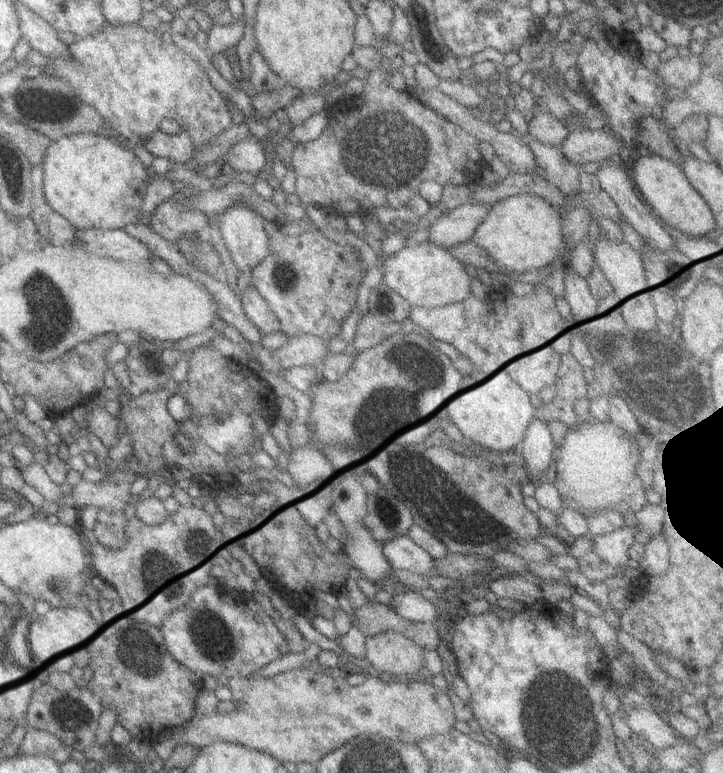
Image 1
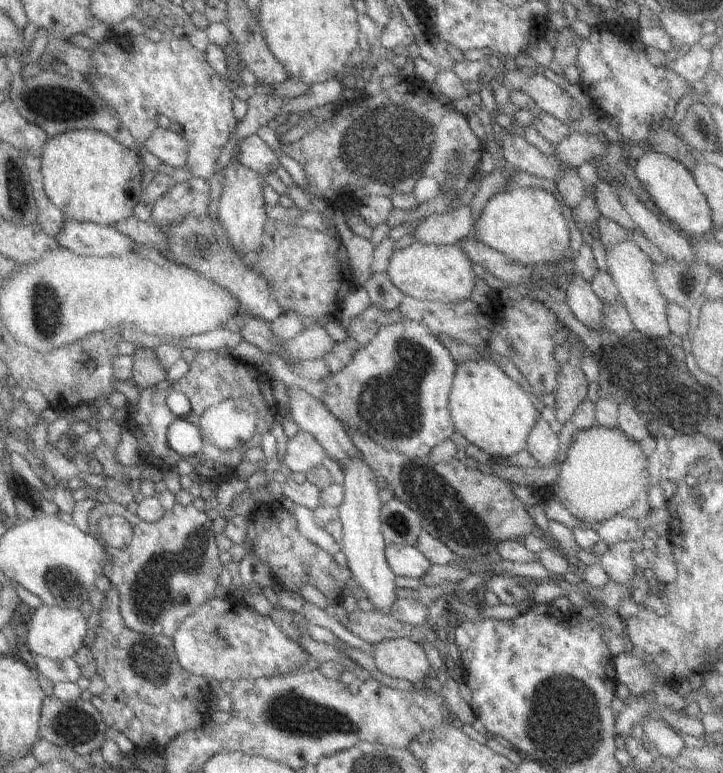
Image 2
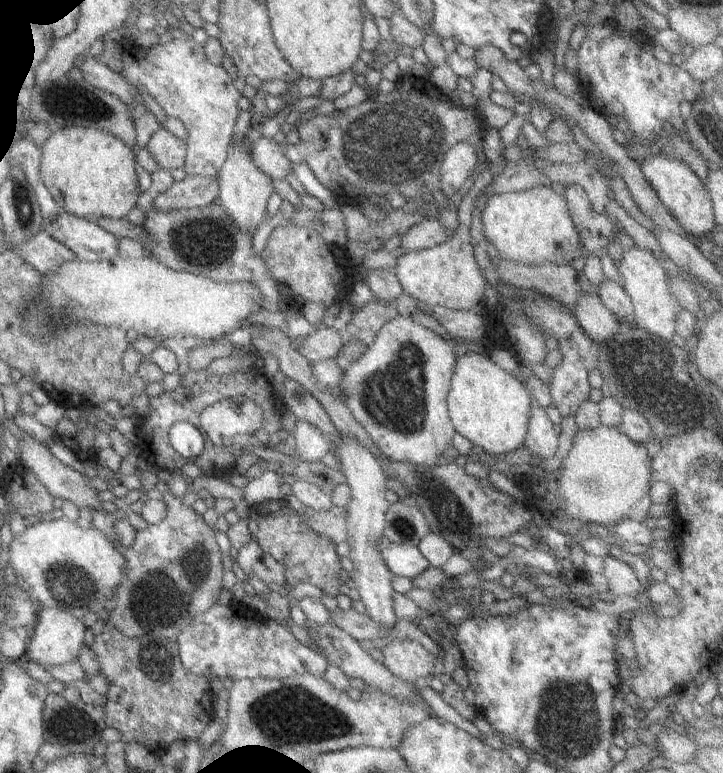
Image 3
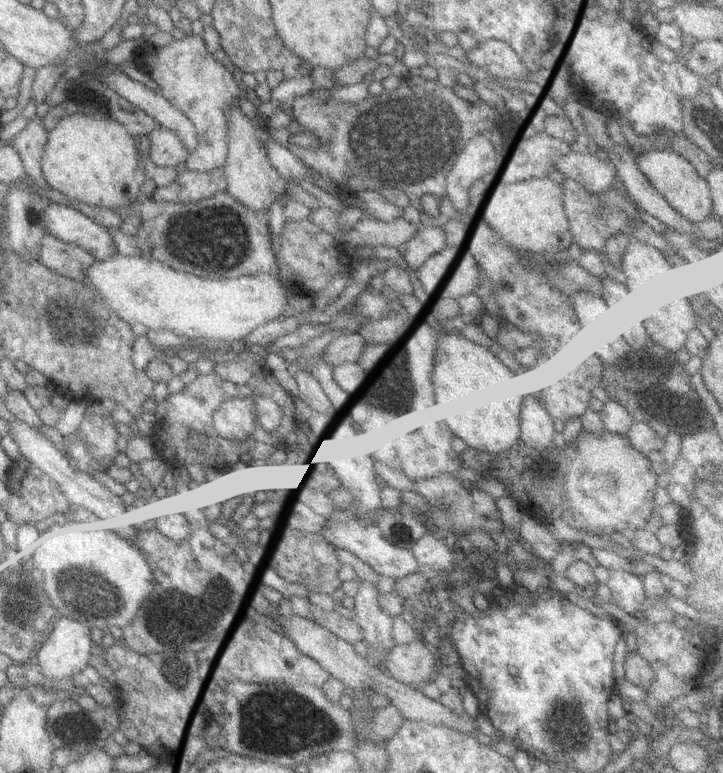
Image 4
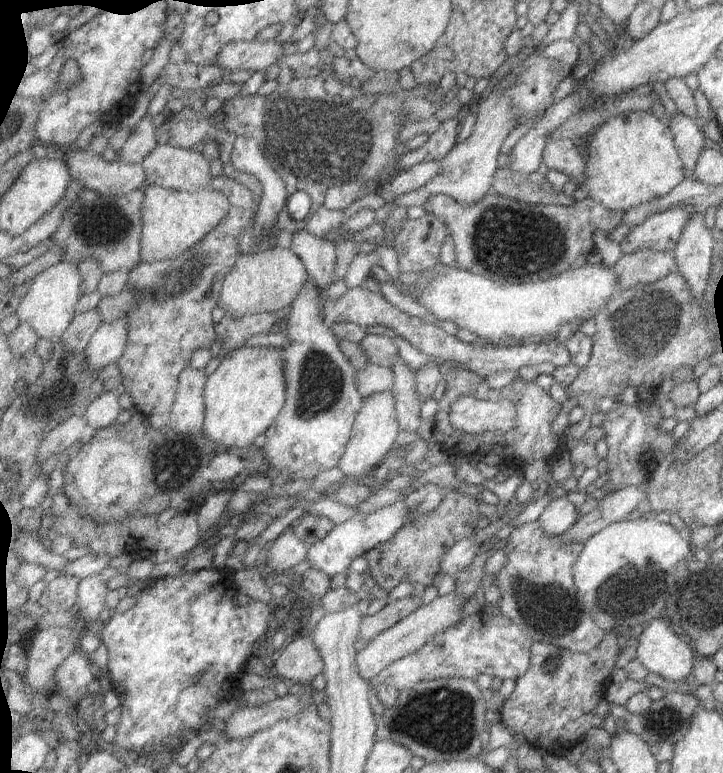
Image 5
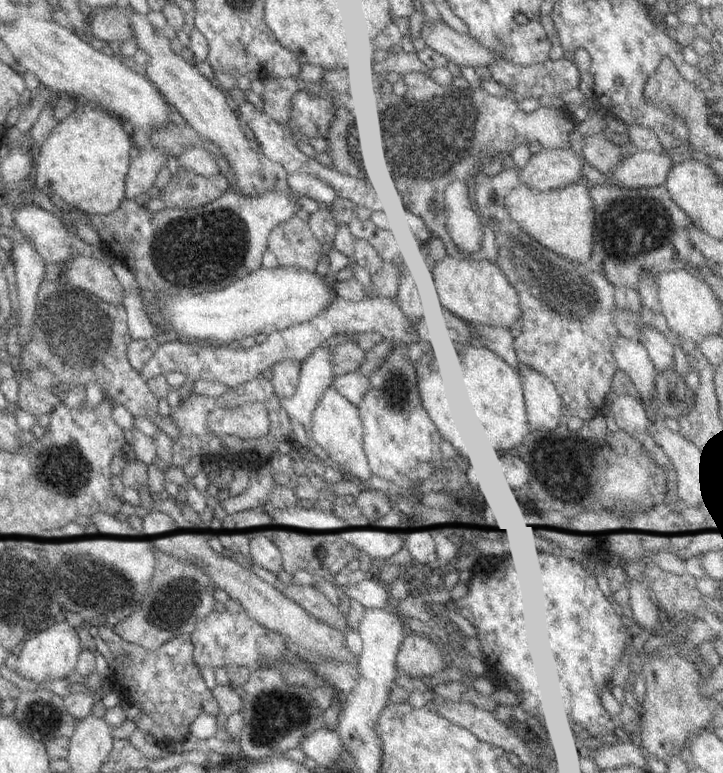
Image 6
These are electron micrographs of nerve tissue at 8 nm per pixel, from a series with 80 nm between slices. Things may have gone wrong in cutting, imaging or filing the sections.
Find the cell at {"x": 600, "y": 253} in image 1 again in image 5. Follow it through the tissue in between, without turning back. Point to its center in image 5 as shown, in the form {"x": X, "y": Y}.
{"x": 50, "y": 305}

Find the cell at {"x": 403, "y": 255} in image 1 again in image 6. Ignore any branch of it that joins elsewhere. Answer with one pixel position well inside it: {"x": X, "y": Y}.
{"x": 474, "y": 290}

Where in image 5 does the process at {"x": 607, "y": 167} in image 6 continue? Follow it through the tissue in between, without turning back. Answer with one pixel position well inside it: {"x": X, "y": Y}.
{"x": 144, "y": 139}

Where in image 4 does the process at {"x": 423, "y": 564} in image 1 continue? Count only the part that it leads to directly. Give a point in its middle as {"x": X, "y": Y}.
{"x": 366, "y": 543}

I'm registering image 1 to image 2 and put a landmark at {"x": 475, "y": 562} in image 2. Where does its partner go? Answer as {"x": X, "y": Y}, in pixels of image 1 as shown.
{"x": 471, "y": 556}

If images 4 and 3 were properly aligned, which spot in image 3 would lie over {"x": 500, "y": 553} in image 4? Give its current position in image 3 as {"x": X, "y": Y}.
{"x": 503, "y": 550}

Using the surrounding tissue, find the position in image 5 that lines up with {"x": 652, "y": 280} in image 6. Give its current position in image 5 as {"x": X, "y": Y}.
{"x": 77, "y": 277}

